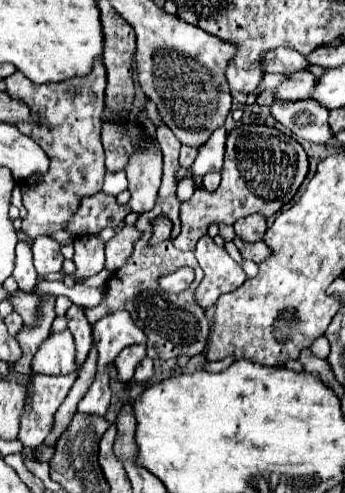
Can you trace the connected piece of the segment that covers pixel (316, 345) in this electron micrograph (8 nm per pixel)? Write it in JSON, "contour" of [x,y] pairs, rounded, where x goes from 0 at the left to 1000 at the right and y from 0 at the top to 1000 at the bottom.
{"contour":[[[930,682],[930,686],[919,686],[919,690],[896,702],[896,710],[901,710],[919,726],[948,726],[948,718],[954,718],[954,690],[948,690],[942,682]]]}

